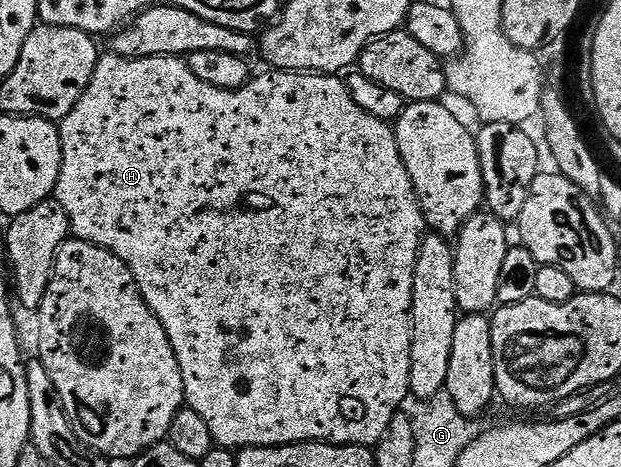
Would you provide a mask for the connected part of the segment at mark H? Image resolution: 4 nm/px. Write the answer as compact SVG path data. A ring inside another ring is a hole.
M114 54L100 55L97 66L93 70L93 78L81 94L77 106L69 110L64 120L58 121L57 127L61 138L63 161L61 174L55 187L53 198L65 206L65 214L69 214L71 236L76 240L84 240L93 246L101 246L109 250L133 274L145 302L153 310L153 314L165 326L165 334L173 346L173 354L177 354L177 362L181 366L183 394L186 407L192 408L205 423L209 425L209 434L213 434L216 445L220 448L242 450L245 448L279 448L283 444L357 444L360 446L378 445L387 434L395 415L404 407L403 399L408 399L409 366L411 365L411 303L413 302L413 274L417 266L417 254L425 235L423 211L419 205L419 193L415 191L409 178L409 170L405 170L405 162L401 158L401 150L397 150L397 138L394 127L381 118L373 118L357 102L353 102L353 94L349 94L346 79L335 74L312 74L309 72L281 72L267 70L264 76L256 75L247 81L247 85L237 90L221 90L217 86L209 86L209 82L201 82L193 70L189 70L186 59L178 56L158 56L157 58L137 58L130 60Z

